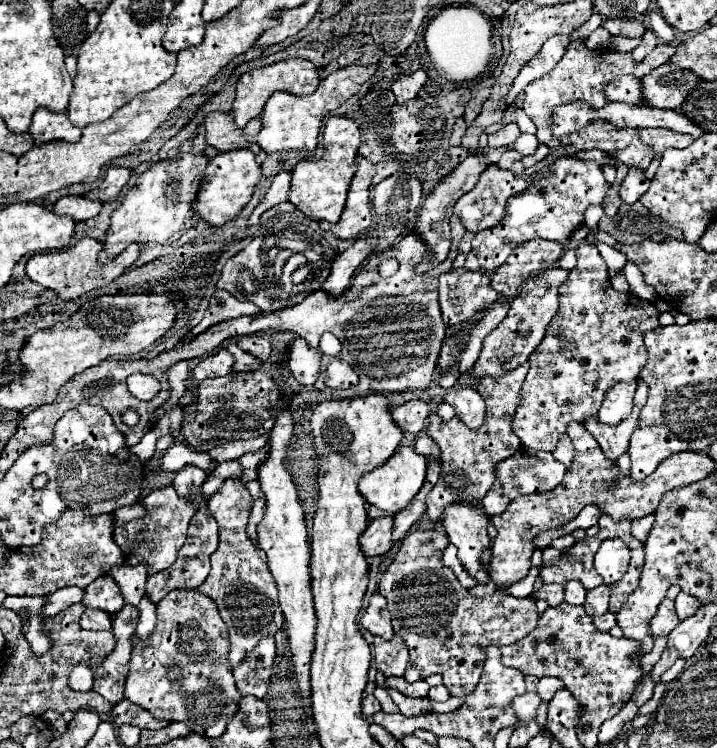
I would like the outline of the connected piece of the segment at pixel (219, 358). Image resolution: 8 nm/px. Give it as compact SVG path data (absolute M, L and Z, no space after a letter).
M219 349L219 353L213 353L197 363L197 367L193 369L193 377L197 383L201 383L203 379L229 375L233 371L233 363L233 355L227 349Z

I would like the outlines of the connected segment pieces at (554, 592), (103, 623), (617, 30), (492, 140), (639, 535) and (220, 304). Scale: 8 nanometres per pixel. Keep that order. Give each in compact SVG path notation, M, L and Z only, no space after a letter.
M555 583L543 585L541 591L535 593L535 595L531 595L531 597L535 597L535 599L545 599L551 607L557 607L557 605L563 603L563 585L555 585Z
M87 609L81 617L83 629L111 629L111 617L99 609Z
M605 19L601 23L603 29L607 29L613 37L615 35L625 35L625 37L643 37L645 27L643 23L635 21L635 19Z
M509 123L509 125L503 127L501 131L489 135L489 147L507 147L507 145L511 145L519 135L521 135L519 127L517 127L515 123Z
M647 515L647 517L643 517L643 519L633 521L633 525L631 525L631 535L633 535L637 541L645 541L647 535L649 535L649 531L651 531L651 527L653 527L653 521L655 521L655 515Z
M219 289L219 291L211 297L211 305L209 305L209 309L205 311L203 321L201 321L187 337L195 337L195 335L207 331L211 325L223 323L223 321L227 321L227 319L243 317L243 315L255 315L255 313L261 313L261 309L259 309L257 305L253 305L251 301L239 301L239 299L235 299L231 293Z

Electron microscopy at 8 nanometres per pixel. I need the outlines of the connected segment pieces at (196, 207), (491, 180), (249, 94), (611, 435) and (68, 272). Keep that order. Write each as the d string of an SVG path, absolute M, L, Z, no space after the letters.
M249 149L219 153L217 157L209 159L209 165L201 179L199 195L193 201L193 211L201 219L205 219L209 225L223 227L227 221L235 219L239 215L239 211L249 203L259 179L261 179L261 167L257 165L255 155Z
M489 165L481 175L479 175L479 181L475 185L473 191L465 193L457 203L455 203L455 209L453 213L461 217L461 223L467 231L471 233L479 233L483 229L489 229L489 227L495 227L503 215L505 215L505 207L507 207L507 199L513 197L513 195L519 195L523 193L527 187L535 185L535 177L533 173L521 173L521 175L513 175L511 171L507 169L499 169L497 165Z
M285 59L285 61L273 63L273 65L267 65L261 69L247 71L237 81L237 95L233 101L233 119L239 127L245 127L251 119L255 119L263 113L263 107L265 107L269 95L273 95L275 91L287 91L287 93L301 97L301 95L315 93L317 87L319 87L317 69L311 61L305 61L305 59Z
M639 379L639 387L637 387L637 393L635 393L631 415L623 423L607 425L607 423L601 423L597 417L591 417L591 419L587 419L587 423L583 423L587 427L587 431L597 439L597 443L609 459L617 461L617 457L627 451L631 433L637 427L639 413L641 413L645 401L647 401L647 385L643 383L643 379Z
M81 239L77 245L73 245L67 251L57 251L57 253L43 253L43 255L33 255L27 261L27 277L35 283L39 283L45 289L53 289L57 293L57 297L61 301L73 301L97 287L103 287L111 281L115 281L117 277L121 277L125 273L127 267L131 267L137 257L139 257L139 245L131 245L127 247L127 251L123 251L121 255L117 255L117 259L113 259L107 265L101 265L97 261L97 255L101 251L101 243L95 239Z

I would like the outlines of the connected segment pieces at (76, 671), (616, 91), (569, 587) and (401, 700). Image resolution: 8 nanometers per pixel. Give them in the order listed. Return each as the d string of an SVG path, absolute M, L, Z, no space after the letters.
M79 663L73 667L69 675L69 687L73 691L91 691L93 689L94 674L86 663Z
M621 75L615 81L611 81L605 87L605 93L611 101L625 101L625 103L633 103L633 105L645 103L641 81L637 77L631 77L631 75Z
M571 581L565 585L565 601L571 605L583 605L585 603L585 587L579 581Z
M389 689L389 695L391 695L391 699L395 701L395 705L399 707L399 711L405 717L425 715L425 713L431 713L433 711L429 699L413 699L413 697L407 697L407 695L403 695L403 693L395 691L395 689Z

